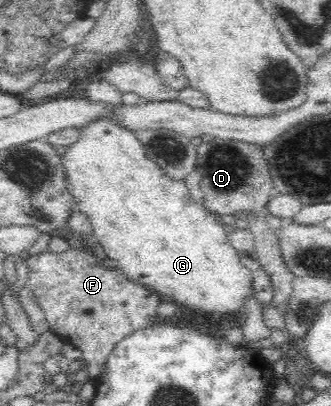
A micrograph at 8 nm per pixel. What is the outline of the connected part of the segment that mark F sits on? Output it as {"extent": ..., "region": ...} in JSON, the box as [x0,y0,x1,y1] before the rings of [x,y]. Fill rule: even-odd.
{"extent":[26,246,162,380],"region":[[[67,246],[61,252],[41,252],[33,255],[26,262],[29,269],[28,283],[35,293],[35,299],[45,314],[48,329],[57,334],[63,343],[69,343],[81,350],[81,360],[89,374],[90,380],[101,375],[103,366],[107,361],[113,346],[126,335],[132,334],[139,328],[148,326],[156,318],[158,305],[162,301],[159,294],[151,290],[144,283],[133,282],[121,274],[116,268],[105,266],[95,254]]]}

